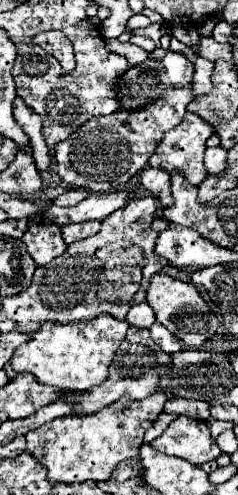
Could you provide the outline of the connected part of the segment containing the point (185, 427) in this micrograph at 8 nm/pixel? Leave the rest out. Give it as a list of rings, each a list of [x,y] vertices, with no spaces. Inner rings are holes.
[[[178,415],[178,419],[150,445],[164,455],[182,457],[194,465],[214,461],[222,453],[210,435],[210,427],[204,421],[186,415]]]

